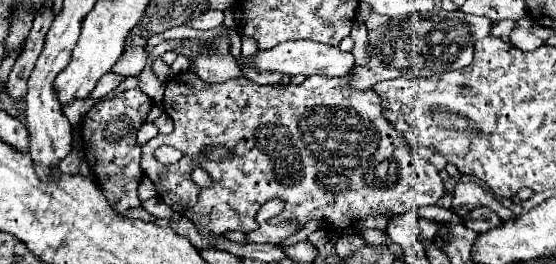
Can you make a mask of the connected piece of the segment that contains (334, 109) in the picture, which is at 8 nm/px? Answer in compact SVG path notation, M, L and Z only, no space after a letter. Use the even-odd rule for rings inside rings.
M186 70L166 80L162 102L164 112L174 120L174 130L170 134L158 134L156 138L142 144L142 172L152 180L158 196L174 212L186 216L216 236L230 230L256 230L256 212L270 198L280 198L286 202L282 213L268 220L270 224L298 218L300 226L304 226L308 220L316 218L330 232L342 232L352 226L356 226L360 232L366 228L386 230L392 216L436 204L446 192L438 170L428 160L416 158L402 132L394 130L392 122L384 118L380 96L372 88L352 88L350 76L308 76L302 84L260 86L246 78L230 78L222 84L206 84L198 78L198 74ZM210 144L226 144L234 150L234 156L224 162L208 162L200 156L200 152ZM160 146L172 146L180 150L184 154L182 160L168 166L158 162L154 152ZM194 166L206 168L214 176L212 192L200 192L194 188L190 182L190 172Z

